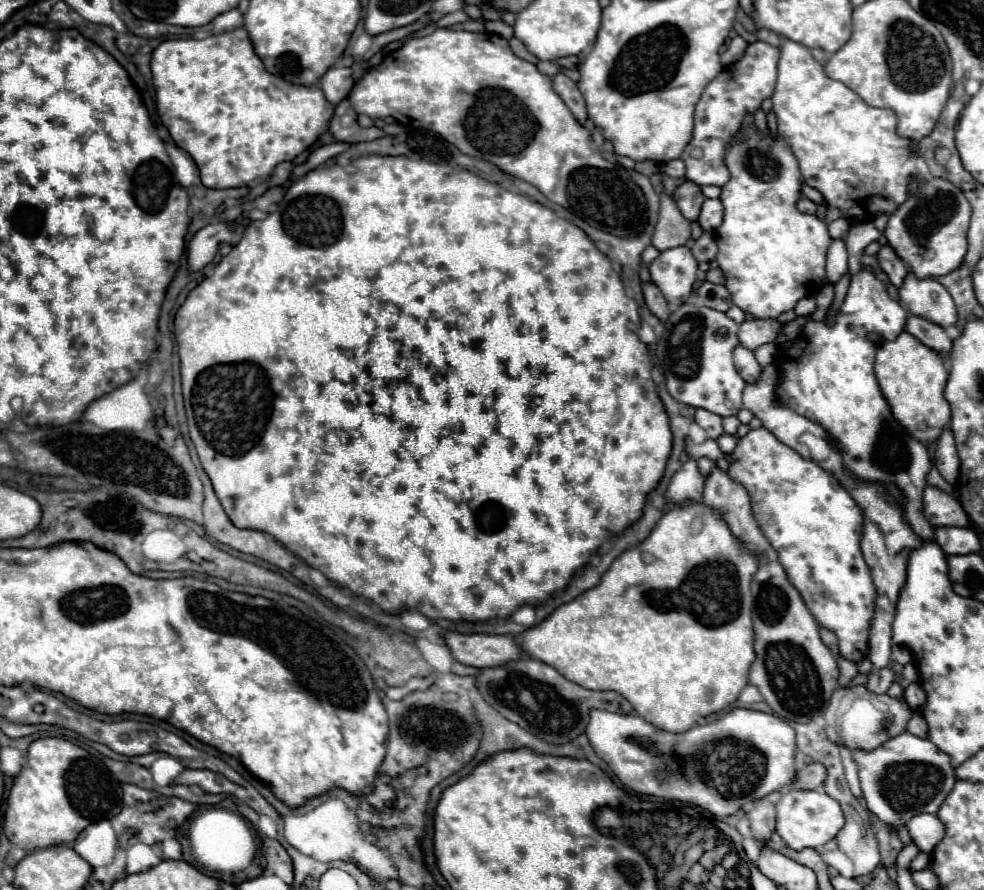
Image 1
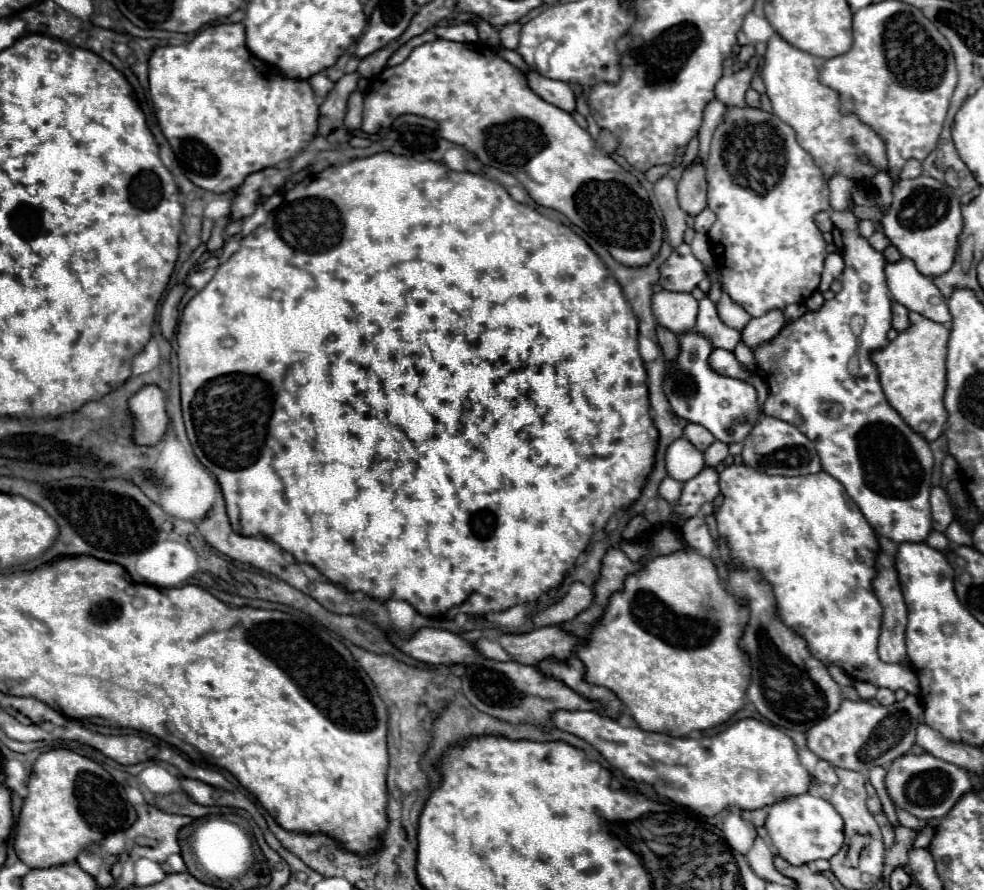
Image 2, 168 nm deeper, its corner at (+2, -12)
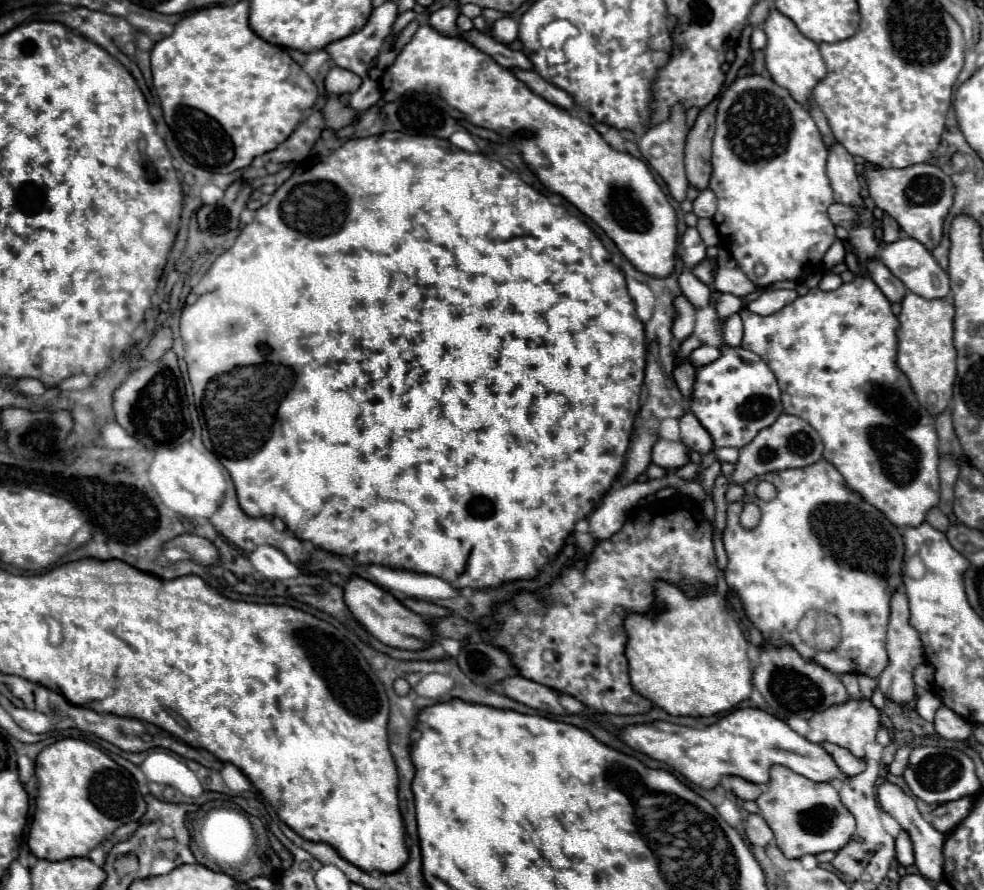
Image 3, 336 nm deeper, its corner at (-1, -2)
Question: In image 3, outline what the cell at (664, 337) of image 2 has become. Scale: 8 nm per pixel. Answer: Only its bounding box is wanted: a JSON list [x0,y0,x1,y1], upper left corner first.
[674,360,694,398]

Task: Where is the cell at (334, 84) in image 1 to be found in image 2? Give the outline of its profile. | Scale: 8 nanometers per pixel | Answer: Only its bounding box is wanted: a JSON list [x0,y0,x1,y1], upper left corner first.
[309,74,333,96]

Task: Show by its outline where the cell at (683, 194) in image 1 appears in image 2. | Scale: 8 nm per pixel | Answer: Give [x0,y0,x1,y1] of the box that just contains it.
[677,162,707,216]

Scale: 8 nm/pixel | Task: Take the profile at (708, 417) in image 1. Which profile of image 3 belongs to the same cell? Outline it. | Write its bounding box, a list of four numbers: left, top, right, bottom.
[680,414,712,454]

